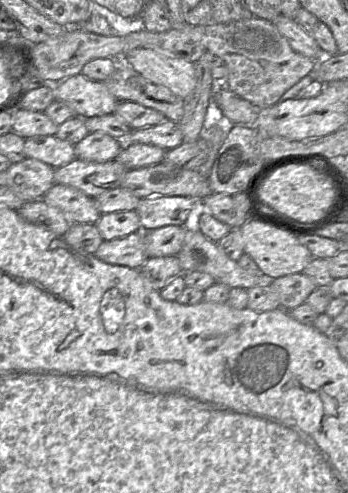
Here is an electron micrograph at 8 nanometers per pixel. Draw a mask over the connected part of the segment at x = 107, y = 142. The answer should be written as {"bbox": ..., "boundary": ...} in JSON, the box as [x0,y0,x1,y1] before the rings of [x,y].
{"bbox":[75,132,123,163],"boundary":[[[103,132],[89,133],[75,148],[76,159],[103,163],[118,157],[123,143]]]}

